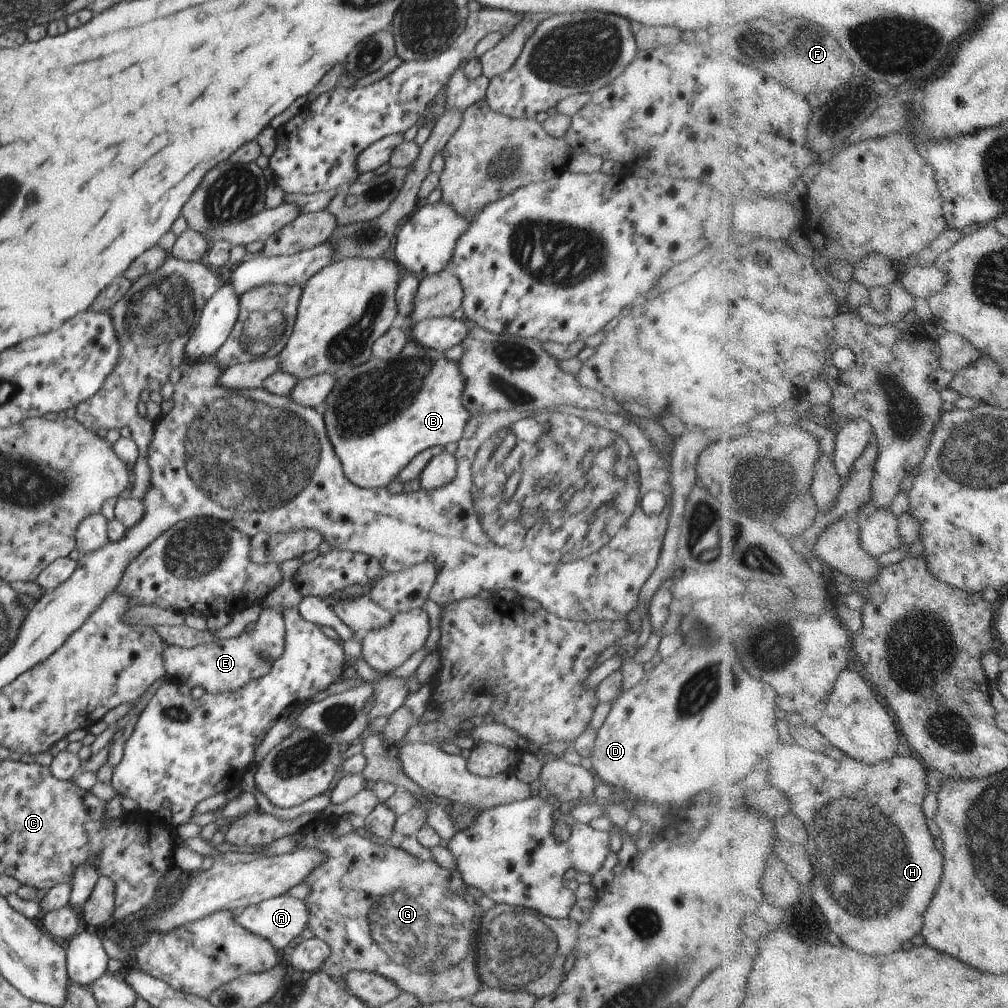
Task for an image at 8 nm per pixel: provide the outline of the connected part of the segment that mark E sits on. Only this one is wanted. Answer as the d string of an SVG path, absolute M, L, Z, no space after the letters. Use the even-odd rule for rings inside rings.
M262 609L252 631L246 631L236 638L216 639L192 648L163 644L163 661L167 676L179 686L201 686L208 693L236 691L251 680L268 674L271 663L284 652L285 620L276 609Z

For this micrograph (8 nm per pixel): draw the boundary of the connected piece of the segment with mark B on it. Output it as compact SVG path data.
M403 272L396 291L397 313L405 320L403 328L409 336L406 346L392 359L370 358L338 377L332 392L327 396L327 410L322 414L329 441L340 459L346 478L363 489L387 487L422 450L430 446L445 446L458 442L472 416L461 399L465 389L465 376L459 362L447 359L443 352L427 349L414 339L410 339L413 325L409 319L414 310L414 297L419 281L420 277Z

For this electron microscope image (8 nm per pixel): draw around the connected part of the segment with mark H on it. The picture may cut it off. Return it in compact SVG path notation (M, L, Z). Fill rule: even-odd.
M794 740L788 744L782 744L782 748L778 748L776 751L772 750L771 758L768 760L770 760L770 764L765 765L763 770L771 775L771 786L778 787L791 798L791 801L795 804L792 812L796 813L808 827L809 843L806 846L809 856L815 864L816 873L815 888L812 889L812 894L815 902L828 918L828 925L846 944L850 944L852 948L856 948L860 952L866 952L866 954L889 955L902 949L906 942L910 942L912 938L916 938L918 934L923 932L927 910L931 907L936 893L942 886L947 862L944 852L940 852L938 846L936 846L936 840L934 840L932 830L930 830L928 820L926 820L927 814L924 812L927 798L932 796L926 762L918 754L911 757L896 755L894 758L878 764L868 764L856 760L854 757L839 761L826 755L826 753L822 754L806 748Z

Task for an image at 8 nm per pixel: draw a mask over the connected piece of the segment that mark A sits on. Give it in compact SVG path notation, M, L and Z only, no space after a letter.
M286 893L245 908L240 914L235 915L235 919L247 931L269 940L278 951L286 952L298 939L307 934L309 908L304 900Z

